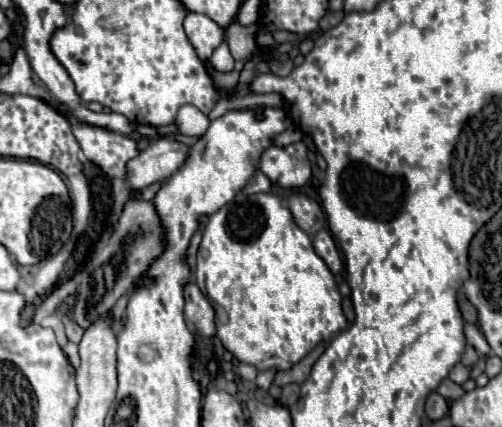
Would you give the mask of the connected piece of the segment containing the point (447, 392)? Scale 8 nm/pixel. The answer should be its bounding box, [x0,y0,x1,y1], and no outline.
[437,378,465,400]

